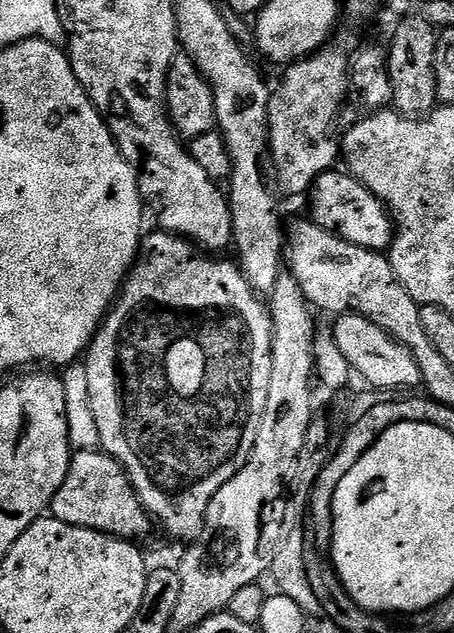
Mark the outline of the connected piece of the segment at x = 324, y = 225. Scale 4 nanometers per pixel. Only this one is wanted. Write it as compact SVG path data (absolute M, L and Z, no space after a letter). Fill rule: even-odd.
M329 171L315 181L310 190L310 220L322 231L330 231L346 243L384 253L394 240L394 221L384 202L378 200L361 181L347 171Z

